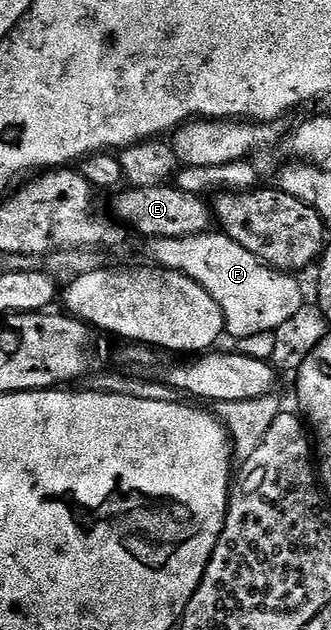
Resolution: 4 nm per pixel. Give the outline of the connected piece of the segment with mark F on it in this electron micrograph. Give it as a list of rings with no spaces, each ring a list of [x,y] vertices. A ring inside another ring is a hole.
[[[211,231],[187,237],[156,237],[149,245],[161,268],[188,275],[214,296],[226,316],[226,333],[234,339],[275,332],[304,303],[297,276],[266,265],[227,233]]]

